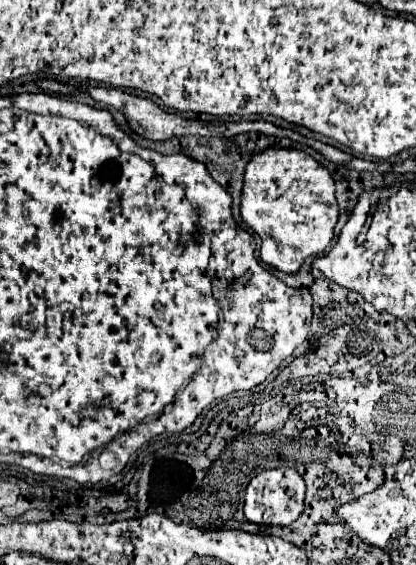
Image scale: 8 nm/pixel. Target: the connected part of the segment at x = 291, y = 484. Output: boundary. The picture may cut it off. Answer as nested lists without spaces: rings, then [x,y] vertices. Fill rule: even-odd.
[[[275,467],[259,473],[247,485],[245,517],[257,525],[291,525],[305,509],[305,481],[291,467]]]

